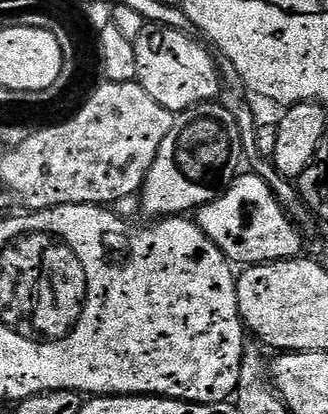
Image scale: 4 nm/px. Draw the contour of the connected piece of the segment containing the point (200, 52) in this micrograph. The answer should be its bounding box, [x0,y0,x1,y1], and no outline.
[133,24,223,115]

